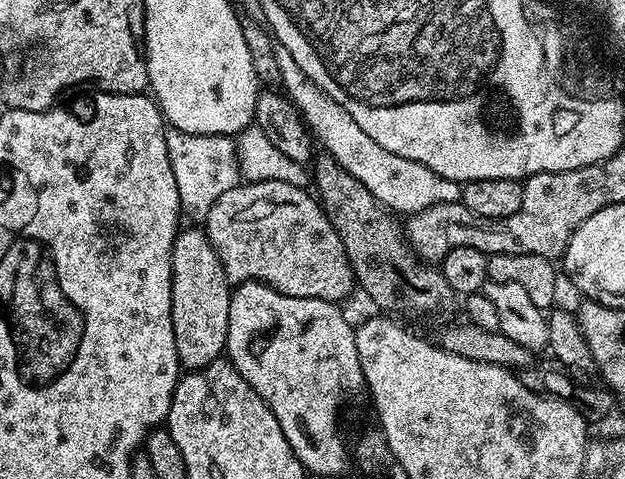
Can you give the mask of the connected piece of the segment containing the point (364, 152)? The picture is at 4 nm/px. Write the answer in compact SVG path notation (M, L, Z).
M284 66L281 79L282 92L299 108L303 122L317 142L318 148L337 159L337 163L341 163L341 167L345 167L345 171L349 171L353 179L365 183L365 187L369 187L371 194L384 209L396 215L410 215L425 211L434 205L460 200L460 182L445 179L437 175L437 171L413 159L405 159L405 155L393 155L393 151L385 151L385 147L381 147L377 139L369 139L369 135L365 135L365 131L361 131L357 123L353 123L353 115L349 115L345 107L325 95L325 91L321 91L317 83L310 81L300 68Z

